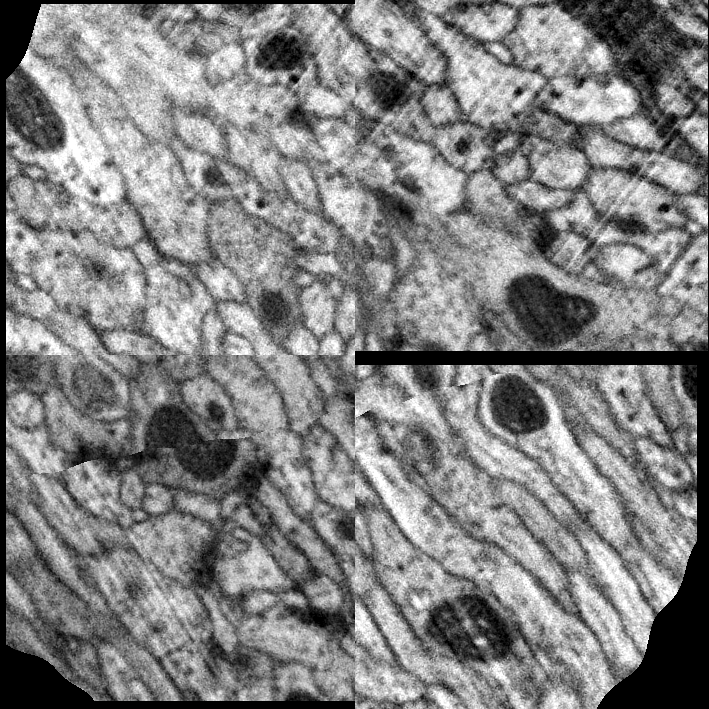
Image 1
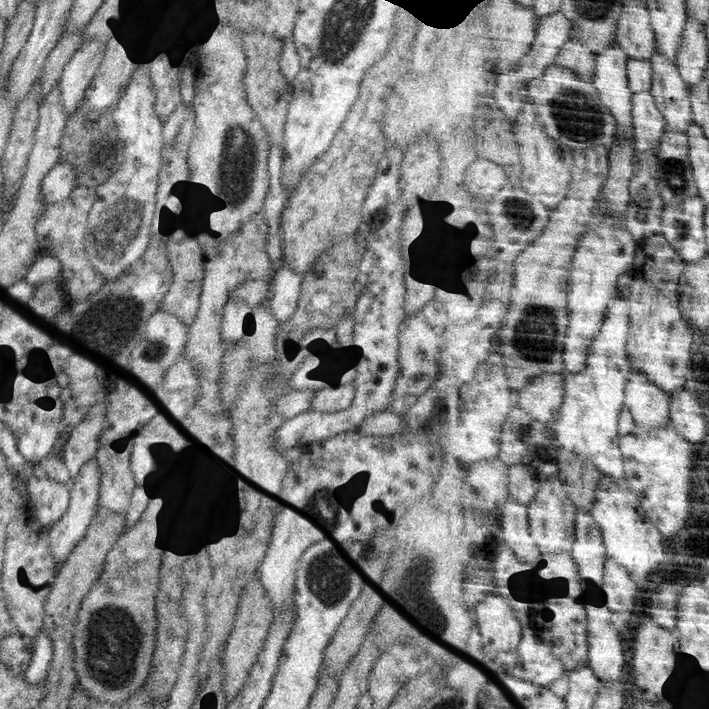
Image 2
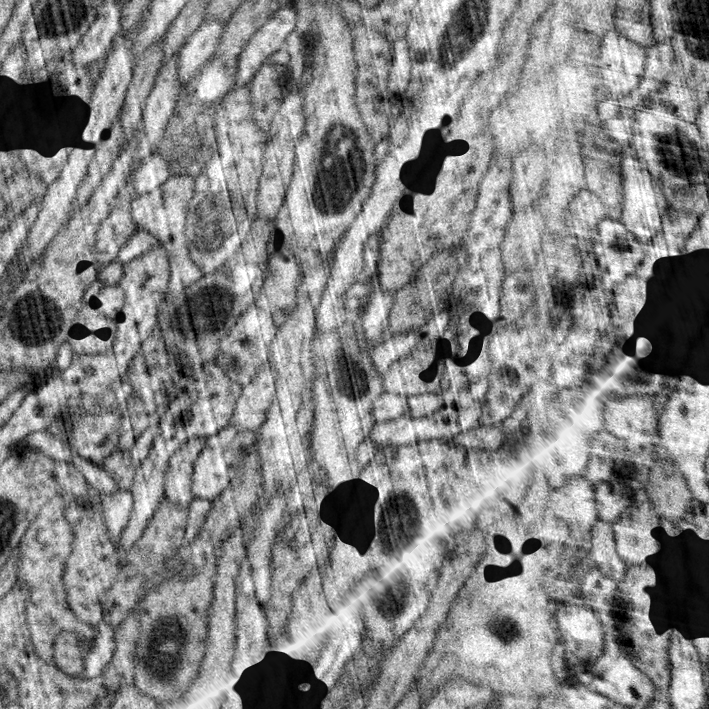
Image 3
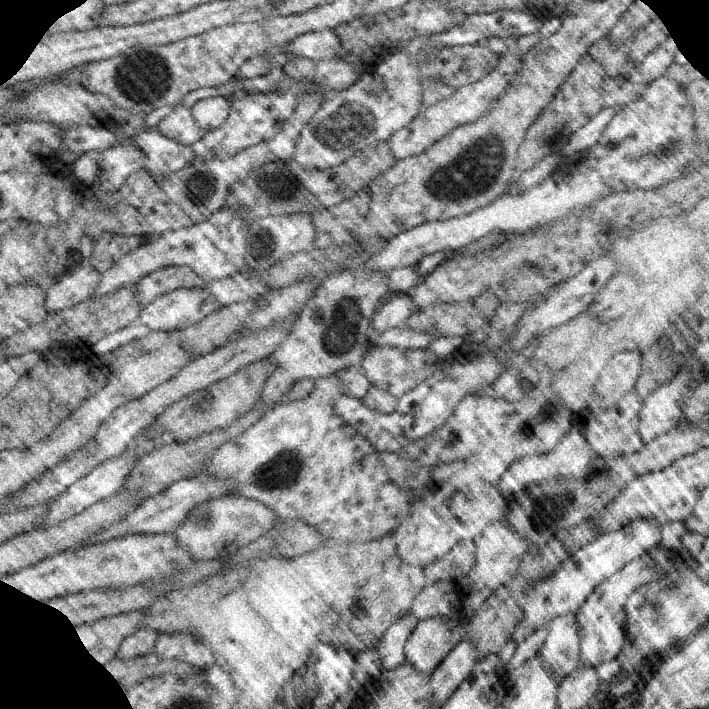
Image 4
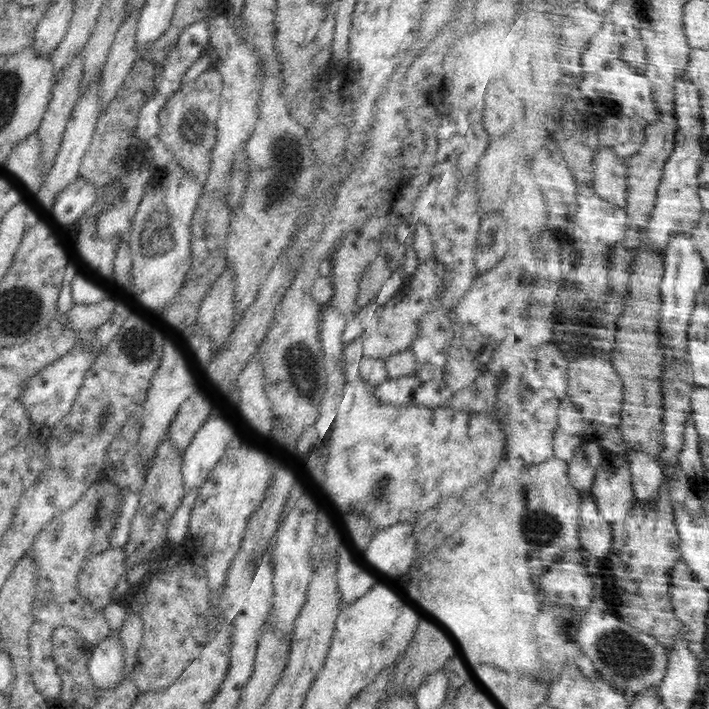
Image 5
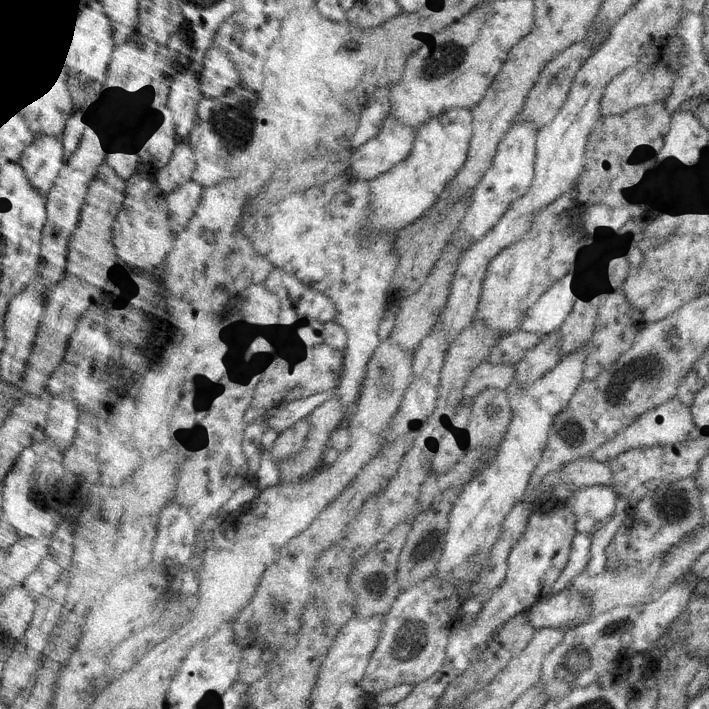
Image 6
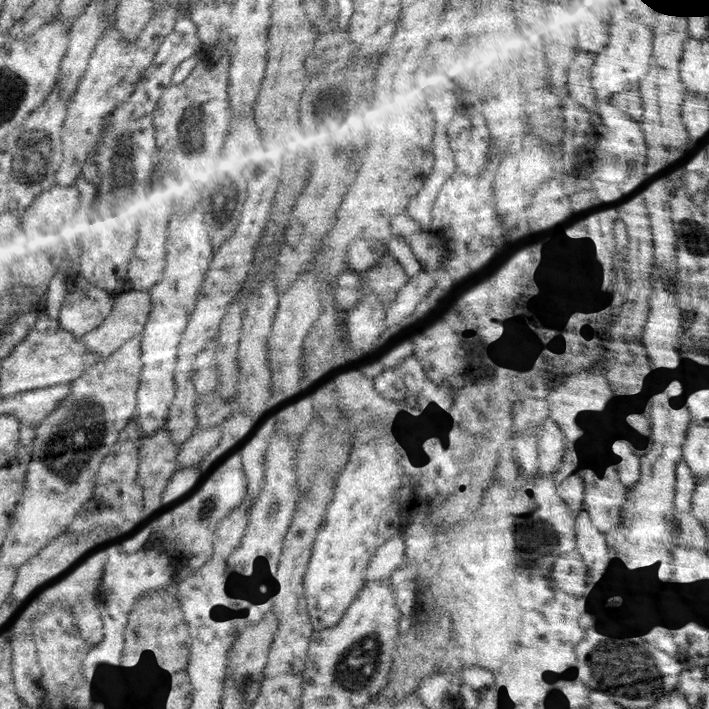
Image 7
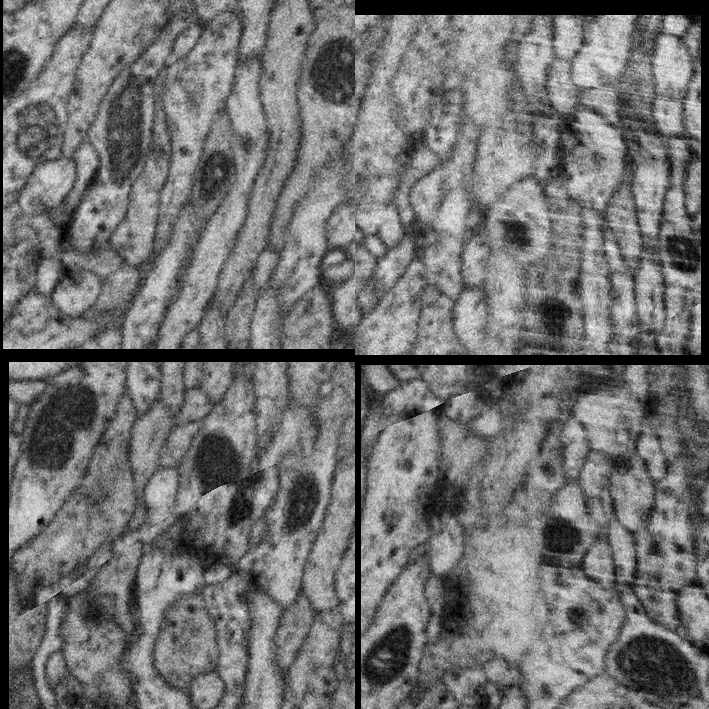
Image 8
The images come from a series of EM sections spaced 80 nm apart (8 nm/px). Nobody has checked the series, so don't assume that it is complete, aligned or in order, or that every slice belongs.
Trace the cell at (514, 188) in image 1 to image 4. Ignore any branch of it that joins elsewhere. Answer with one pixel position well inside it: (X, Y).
(392, 649)

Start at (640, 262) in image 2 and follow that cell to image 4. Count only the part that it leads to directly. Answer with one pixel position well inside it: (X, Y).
(602, 620)

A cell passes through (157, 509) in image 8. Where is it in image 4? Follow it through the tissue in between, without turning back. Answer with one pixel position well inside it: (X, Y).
(169, 313)

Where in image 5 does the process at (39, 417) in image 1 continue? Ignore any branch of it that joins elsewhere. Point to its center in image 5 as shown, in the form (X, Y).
(79, 198)

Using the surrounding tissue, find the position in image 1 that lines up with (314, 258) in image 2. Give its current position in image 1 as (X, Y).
(216, 248)

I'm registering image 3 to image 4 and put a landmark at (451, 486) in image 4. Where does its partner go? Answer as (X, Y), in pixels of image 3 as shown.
(535, 415)

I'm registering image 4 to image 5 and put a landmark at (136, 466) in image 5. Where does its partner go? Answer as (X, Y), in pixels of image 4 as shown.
(113, 270)

